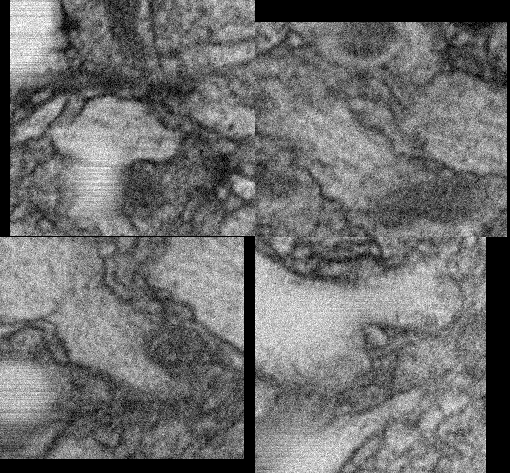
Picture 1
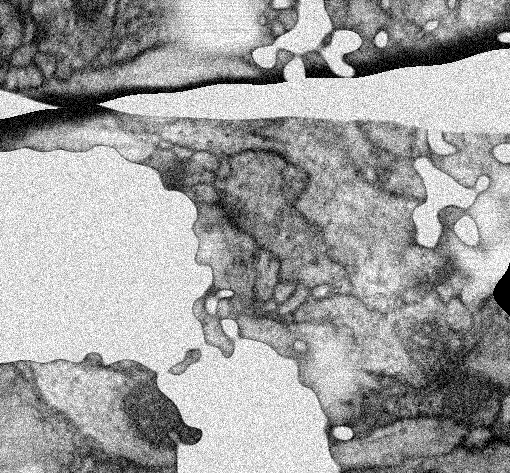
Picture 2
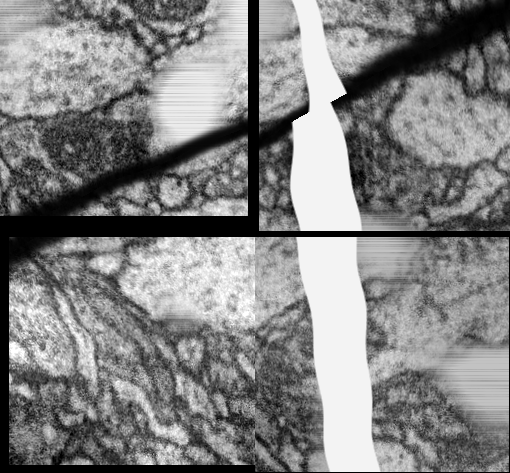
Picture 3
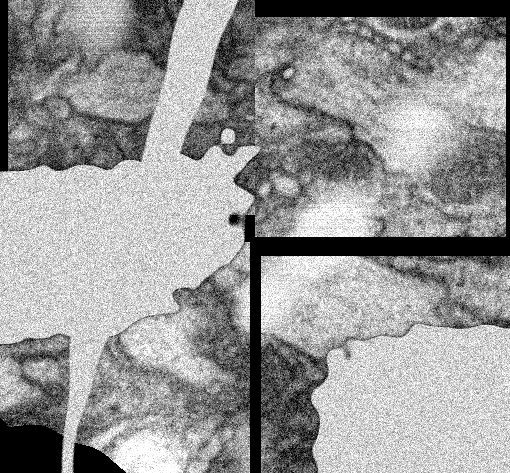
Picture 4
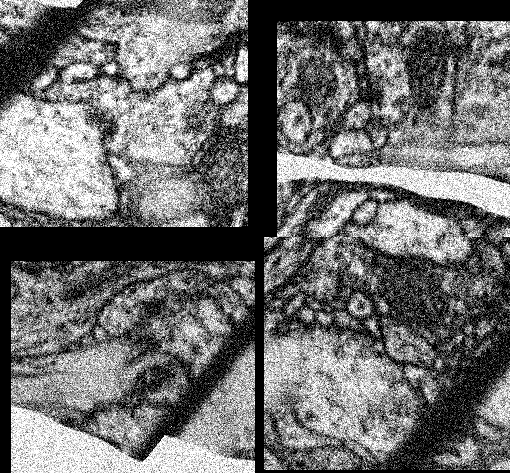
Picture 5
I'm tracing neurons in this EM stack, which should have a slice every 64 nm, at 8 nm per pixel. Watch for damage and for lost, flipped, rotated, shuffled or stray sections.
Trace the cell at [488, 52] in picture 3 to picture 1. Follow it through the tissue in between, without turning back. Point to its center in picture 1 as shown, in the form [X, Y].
[54, 61]

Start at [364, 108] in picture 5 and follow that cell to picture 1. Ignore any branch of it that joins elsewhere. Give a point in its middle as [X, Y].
[58, 40]

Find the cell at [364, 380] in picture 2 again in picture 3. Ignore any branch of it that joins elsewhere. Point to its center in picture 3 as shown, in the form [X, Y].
[103, 265]

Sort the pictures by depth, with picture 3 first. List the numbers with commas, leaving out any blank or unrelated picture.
3, 4, 1, 5, 2

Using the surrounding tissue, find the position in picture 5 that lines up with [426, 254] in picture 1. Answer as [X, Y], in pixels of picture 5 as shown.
[179, 76]

